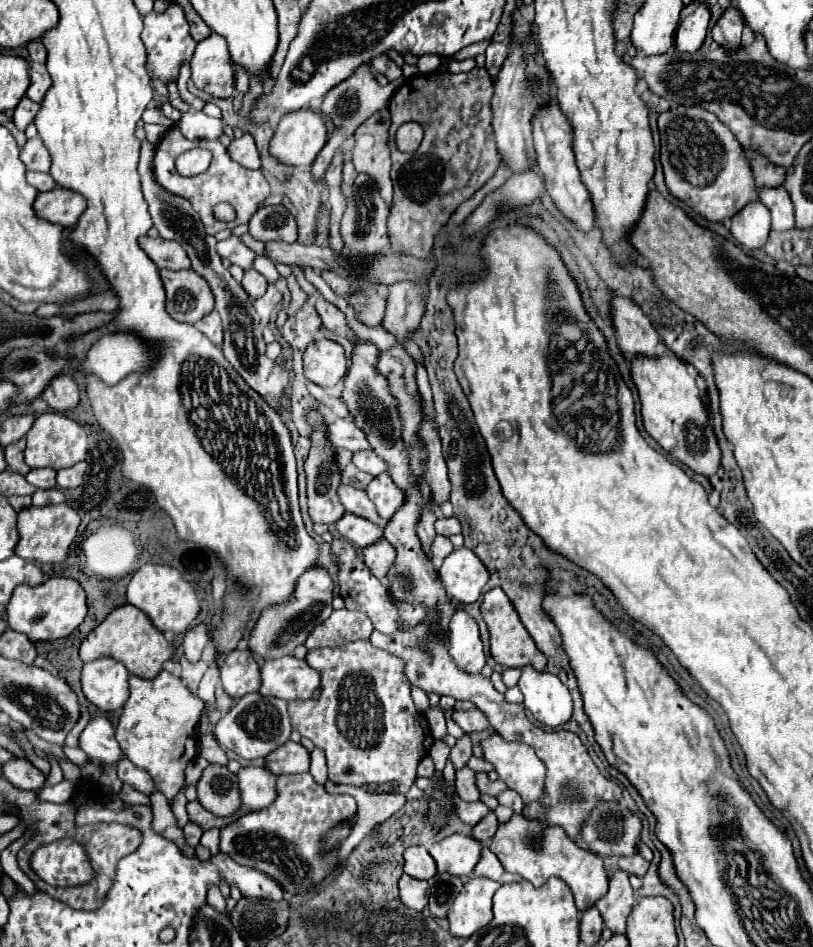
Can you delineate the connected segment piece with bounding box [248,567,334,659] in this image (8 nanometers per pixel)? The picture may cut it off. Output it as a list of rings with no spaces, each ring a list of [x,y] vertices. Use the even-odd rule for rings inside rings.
[[[324,567],[308,569],[298,579],[294,603],[286,603],[286,607],[270,607],[270,611],[262,611],[258,623],[254,625],[254,631],[250,631],[248,635],[248,647],[264,659],[292,655],[294,649],[306,641],[310,631],[318,623],[324,623],[324,619],[332,613],[332,591],[334,591],[334,583]]]

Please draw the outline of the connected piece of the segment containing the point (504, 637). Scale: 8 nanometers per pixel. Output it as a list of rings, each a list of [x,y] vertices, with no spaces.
[[[494,587],[488,593],[484,593],[480,613],[482,613],[484,623],[488,625],[490,655],[494,657],[496,663],[500,663],[502,667],[524,667],[522,663],[530,663],[538,671],[542,671],[546,667],[546,655],[530,639],[530,633],[522,627],[522,621],[518,619],[518,613],[514,611],[514,605],[510,603],[510,599],[506,597],[506,593],[500,587]]]

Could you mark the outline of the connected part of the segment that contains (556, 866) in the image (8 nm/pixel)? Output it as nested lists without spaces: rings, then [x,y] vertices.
[[[516,813],[508,823],[498,827],[496,835],[492,837],[490,849],[506,871],[524,877],[526,881],[534,883],[534,887],[540,887],[552,875],[566,881],[580,911],[594,905],[594,901],[608,891],[608,875],[604,871],[602,857],[592,855],[592,851],[588,849],[582,849],[578,841],[574,837],[568,837],[562,827],[548,825],[544,819],[532,819]]]

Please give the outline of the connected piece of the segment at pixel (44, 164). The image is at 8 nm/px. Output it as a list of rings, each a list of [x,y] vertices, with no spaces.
[[[40,137],[28,139],[20,151],[20,159],[28,171],[48,171],[50,169],[50,155]]]

